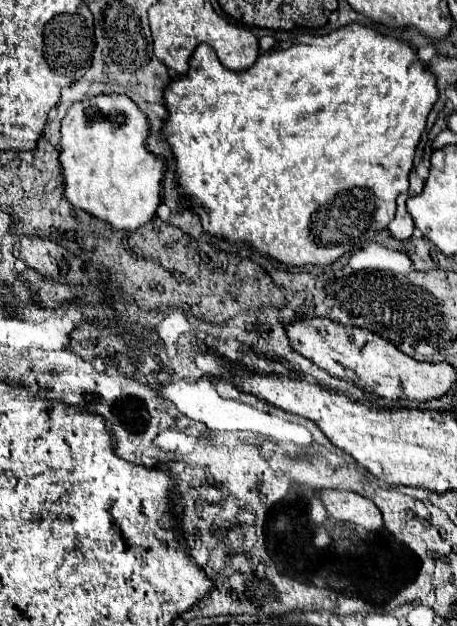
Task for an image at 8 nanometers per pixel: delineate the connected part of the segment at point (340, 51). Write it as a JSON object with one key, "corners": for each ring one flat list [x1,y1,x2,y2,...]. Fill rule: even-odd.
{"corners":[[346,24,326,36,298,34,294,40,288,40,286,44,274,46,272,50,260,54,258,62,250,70,242,72,224,68,216,52,208,44,200,44,190,58,188,74,172,80,164,90,164,98,170,118,164,124,162,138,168,140,174,152,178,164,178,182,184,196,190,198,194,212,202,218,204,230,234,244,246,242,258,252,268,254,282,264,328,266,344,252,354,252,366,246,368,240,372,240,378,230,384,230,394,218,396,198,400,192,408,190,408,174,414,166,414,152,426,128,426,118,438,100,438,88,434,74,430,74,426,70,426,64,418,60,414,48,394,36,384,36,374,28,366,28,362,24]]}

